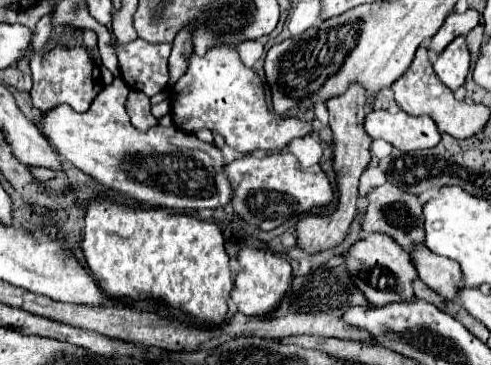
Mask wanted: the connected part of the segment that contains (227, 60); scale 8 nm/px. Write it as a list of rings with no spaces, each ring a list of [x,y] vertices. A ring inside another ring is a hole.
[[[212,46],[204,56],[192,52],[188,56],[188,70],[172,86],[170,106],[174,124],[180,130],[192,134],[200,128],[216,130],[224,136],[226,144],[244,154],[252,154],[254,150],[282,152],[294,138],[312,134],[312,124],[306,120],[276,116],[268,110],[260,76],[242,64],[232,46]]]

